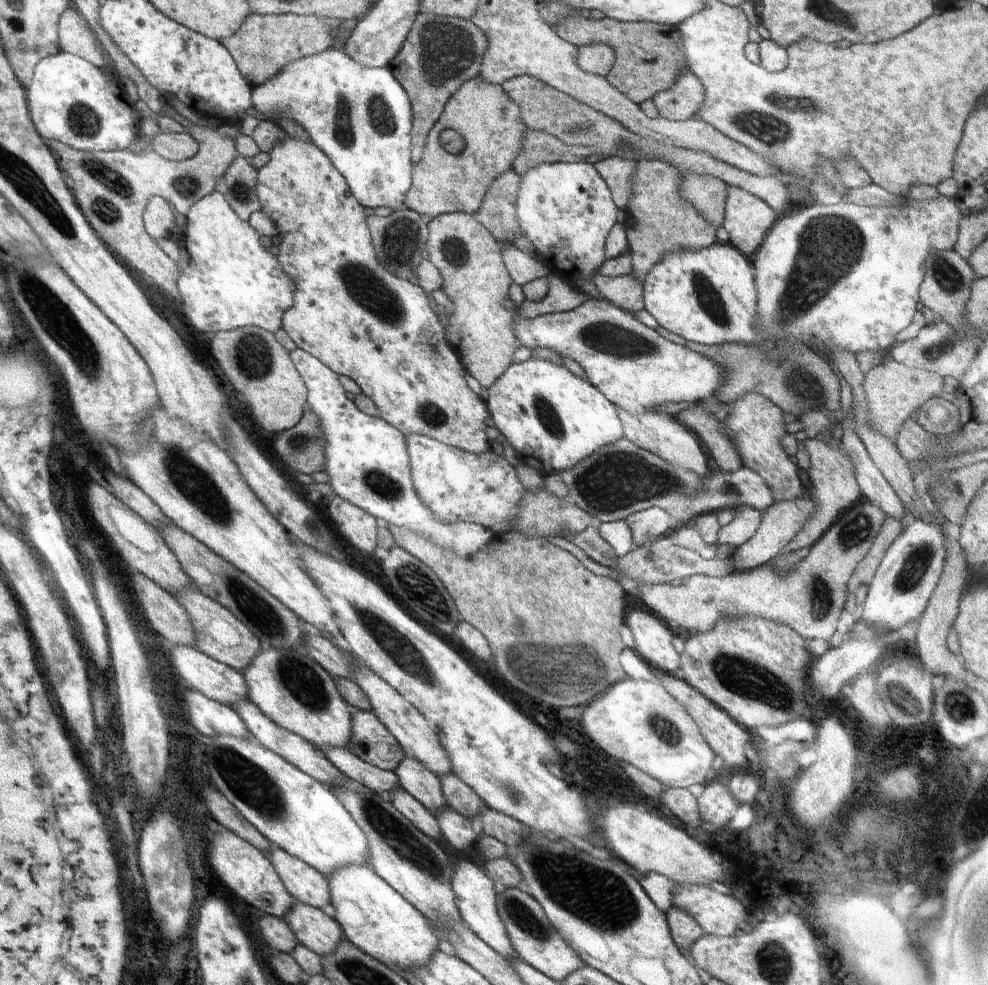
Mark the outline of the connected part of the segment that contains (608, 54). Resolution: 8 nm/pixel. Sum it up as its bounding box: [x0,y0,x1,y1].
[576,41,615,78]

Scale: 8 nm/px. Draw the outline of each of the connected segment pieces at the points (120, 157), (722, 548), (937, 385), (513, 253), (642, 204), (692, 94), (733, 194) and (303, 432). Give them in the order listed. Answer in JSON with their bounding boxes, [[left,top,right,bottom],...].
[[45,105,240,302],[718,506,764,559],[863,359,944,442],[501,244,551,286],[625,161,717,284],[652,64,704,121],[723,186,780,258],[274,408,325,476]]

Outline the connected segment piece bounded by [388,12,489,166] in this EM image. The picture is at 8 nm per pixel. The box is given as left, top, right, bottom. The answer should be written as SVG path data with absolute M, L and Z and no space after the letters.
M418 13L399 53L390 61L392 76L402 85L411 102L411 164L422 158L428 133L438 122L445 104L467 80L481 72L481 62L489 40L470 19L436 13Z

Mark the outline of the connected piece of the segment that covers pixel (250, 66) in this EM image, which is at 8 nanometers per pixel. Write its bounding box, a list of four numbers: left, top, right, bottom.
[219,13,339,87]

